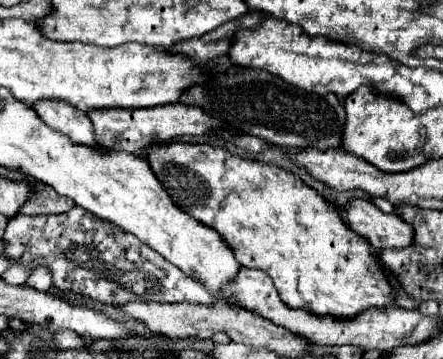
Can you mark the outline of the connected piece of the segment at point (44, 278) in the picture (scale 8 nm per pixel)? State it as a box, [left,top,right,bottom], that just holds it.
[26,266,52,292]

